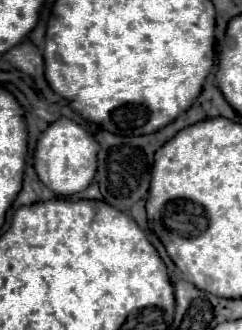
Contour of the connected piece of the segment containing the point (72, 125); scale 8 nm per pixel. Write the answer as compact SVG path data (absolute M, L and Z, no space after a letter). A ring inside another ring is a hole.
M60 118L48 126L48 130L40 136L36 152L34 152L34 168L44 186L60 196L72 196L88 188L96 174L96 154L98 142L90 136L80 124Z

